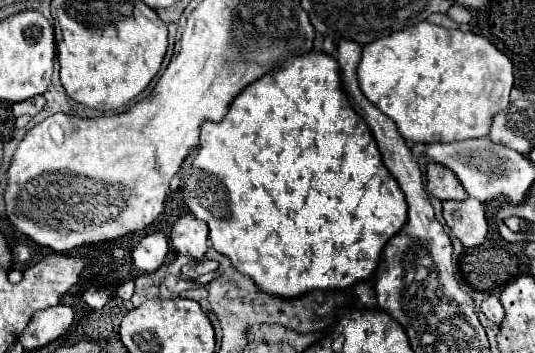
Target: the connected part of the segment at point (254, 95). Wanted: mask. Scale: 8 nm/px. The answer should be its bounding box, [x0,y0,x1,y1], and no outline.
[180,51,406,297]

